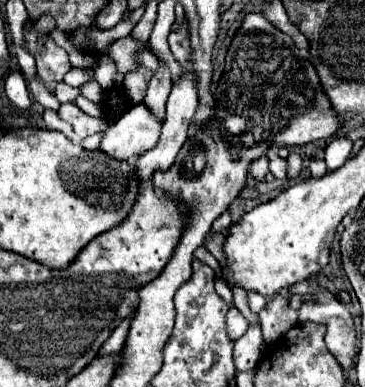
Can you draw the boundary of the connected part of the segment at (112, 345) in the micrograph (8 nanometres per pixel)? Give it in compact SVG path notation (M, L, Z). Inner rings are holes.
M131 317L129 319L123 319L123 323L117 327L117 331L113 331L113 335L109 335L109 339L101 345L101 349L97 353L99 357L111 355L111 353L117 353L117 351L123 349L123 343L125 343L127 333L129 333L129 321L131 321Z

